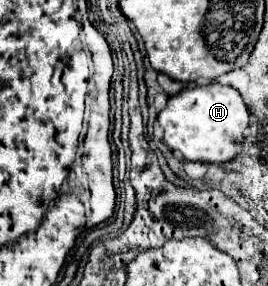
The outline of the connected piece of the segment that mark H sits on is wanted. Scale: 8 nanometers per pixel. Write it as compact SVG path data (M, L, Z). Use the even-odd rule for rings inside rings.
M210 83L186 87L178 95L168 99L168 105L158 115L158 123L164 129L164 143L186 161L226 163L242 151L242 131L248 127L248 107L242 95L228 85ZM192 131L198 131L198 139Z

